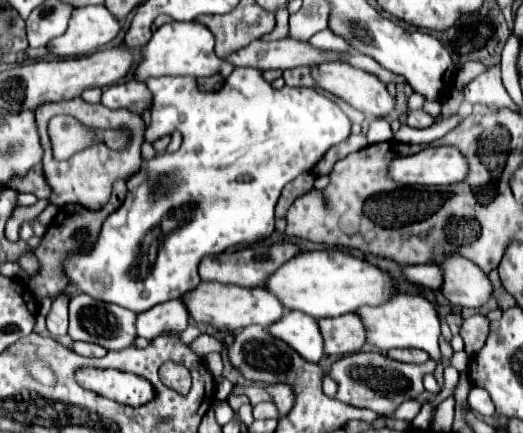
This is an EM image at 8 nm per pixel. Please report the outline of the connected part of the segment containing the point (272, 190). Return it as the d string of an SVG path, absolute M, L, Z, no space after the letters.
M237 67L227 79L225 79L225 87L221 87L219 91L213 93L201 93L196 86L196 79L191 76L183 77L157 77L157 79L147 79L147 87L153 93L153 121L151 127L145 129L145 139L147 141L155 141L161 135L169 135L171 131L181 131L182 143L181 147L175 153L165 153L165 155L155 155L153 159L143 159L143 169L137 171L135 175L131 175L131 179L127 179L127 197L121 203L119 209L115 209L103 223L97 245L91 251L83 251L83 253L67 253L63 259L63 275L67 277L69 285L73 285L77 289L77 293L85 293L91 295L99 301L105 303L117 303L123 305L135 313L147 311L151 307L155 307L157 303L163 301L171 301L171 299L179 299L185 291L191 291L193 287L199 285L199 275L197 275L197 265L203 259L203 255L217 255L223 253L229 247L235 245L251 245L257 243L259 239L265 239L267 235L271 235L275 231L275 203L281 195L281 189L293 181L297 175L309 171L315 167L315 163L325 155L327 149L331 149L333 145L345 141L351 133L351 123L347 119L347 115L325 95L317 93L311 87L283 87L283 89L273 89L271 83L267 83L263 79L263 73L259 69L249 69L249 67Z

